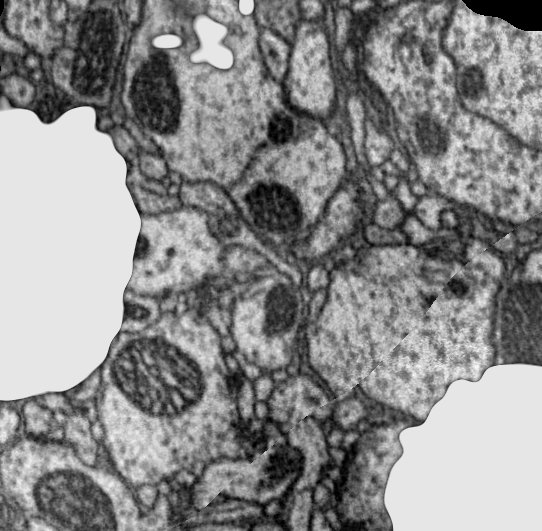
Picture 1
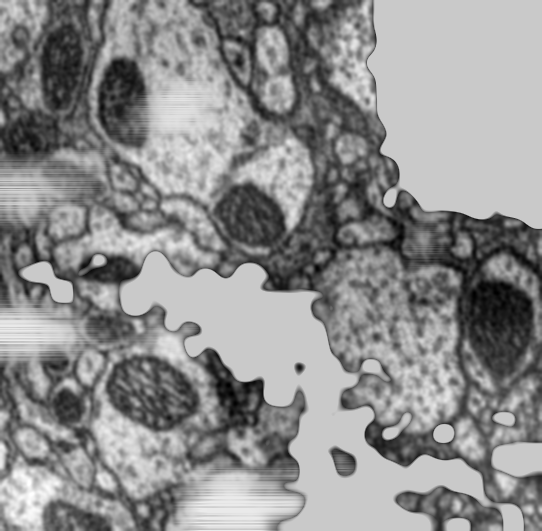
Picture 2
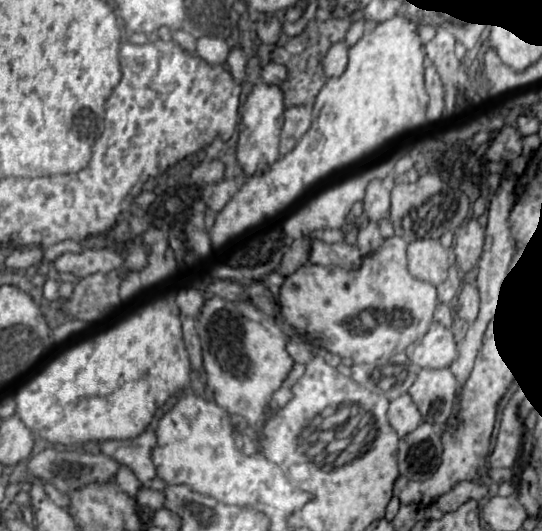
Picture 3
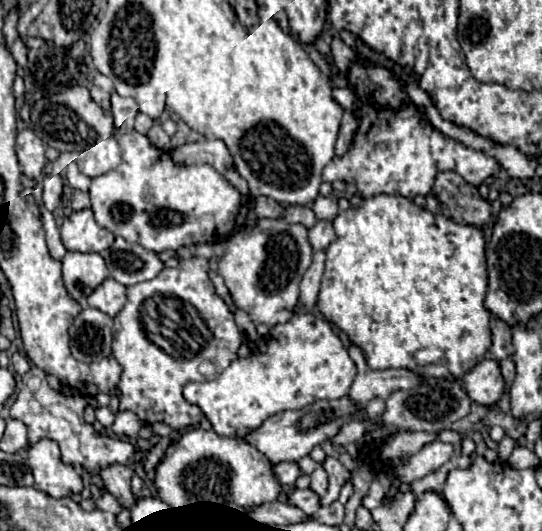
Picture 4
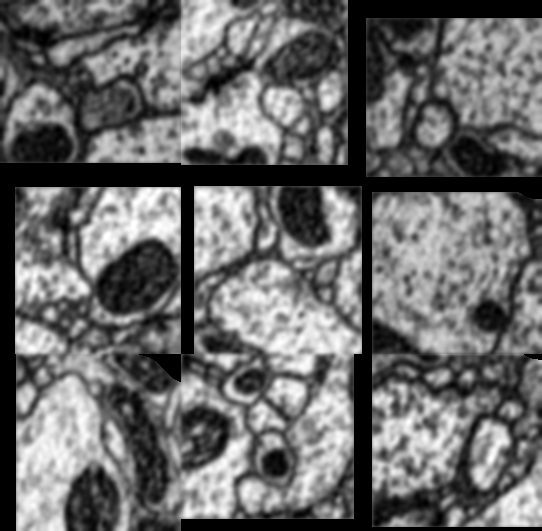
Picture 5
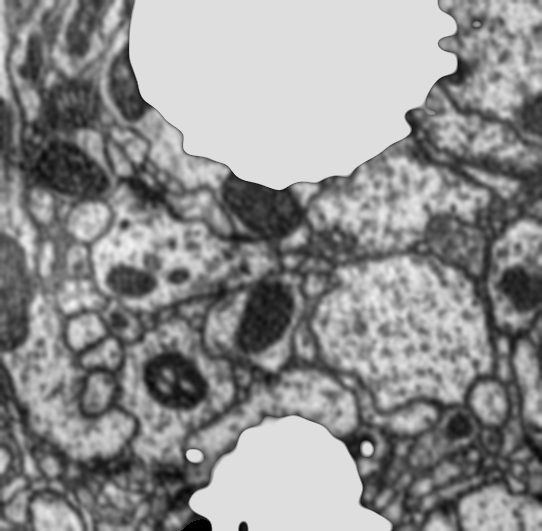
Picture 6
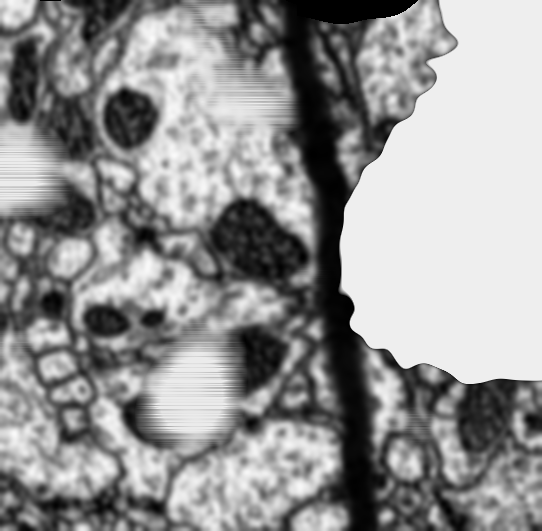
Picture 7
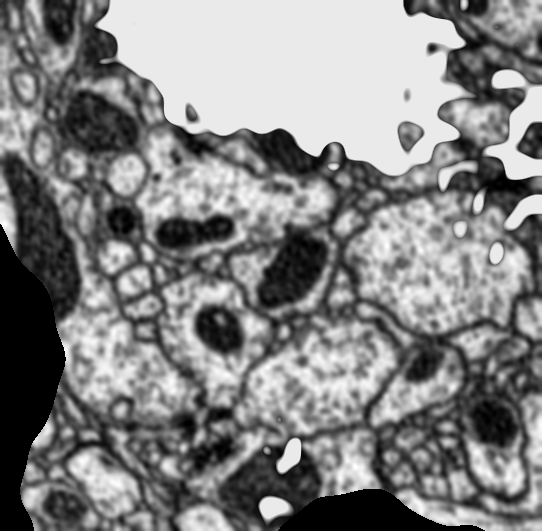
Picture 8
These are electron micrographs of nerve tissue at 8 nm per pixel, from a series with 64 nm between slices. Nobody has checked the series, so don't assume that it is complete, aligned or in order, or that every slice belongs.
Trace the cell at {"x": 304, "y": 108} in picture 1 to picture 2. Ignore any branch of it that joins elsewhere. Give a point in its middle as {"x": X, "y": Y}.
{"x": 274, "y": 87}

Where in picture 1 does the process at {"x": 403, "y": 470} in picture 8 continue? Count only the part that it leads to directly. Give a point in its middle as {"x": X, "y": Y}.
{"x": 268, "y": 530}

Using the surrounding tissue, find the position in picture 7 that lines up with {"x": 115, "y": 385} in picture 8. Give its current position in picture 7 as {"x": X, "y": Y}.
{"x": 39, "y": 464}

